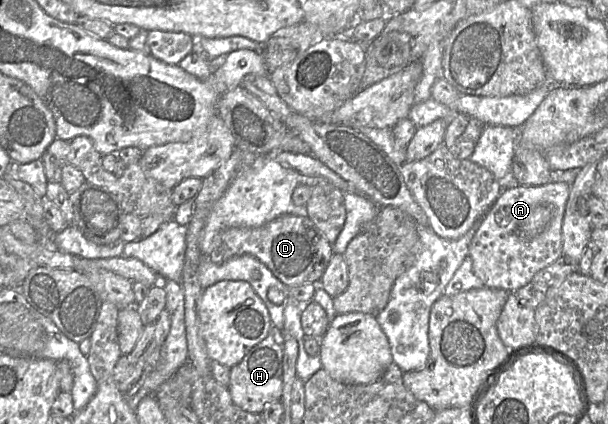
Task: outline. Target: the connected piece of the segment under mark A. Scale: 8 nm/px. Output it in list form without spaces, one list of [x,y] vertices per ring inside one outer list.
[[[551,182],[542,186],[517,186],[502,191],[480,221],[469,245],[474,274],[485,287],[516,292],[532,281],[533,276],[562,256],[562,225],[571,185]]]

